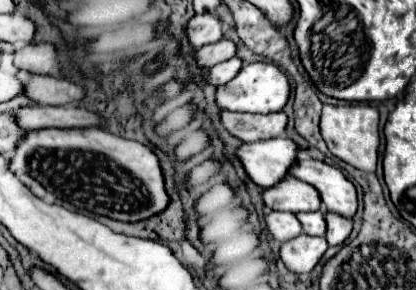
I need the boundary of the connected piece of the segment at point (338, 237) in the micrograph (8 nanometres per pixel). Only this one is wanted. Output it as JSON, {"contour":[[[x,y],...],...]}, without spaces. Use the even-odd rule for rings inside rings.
{"contour":[[[324,212],[324,220],[328,224],[324,238],[328,240],[330,246],[342,244],[348,238],[348,234],[352,232],[352,222],[346,220],[344,216],[338,216],[334,212]]]}

